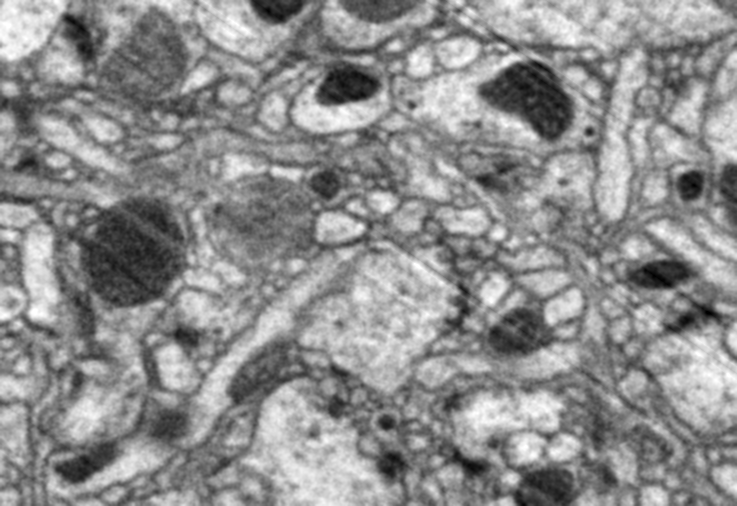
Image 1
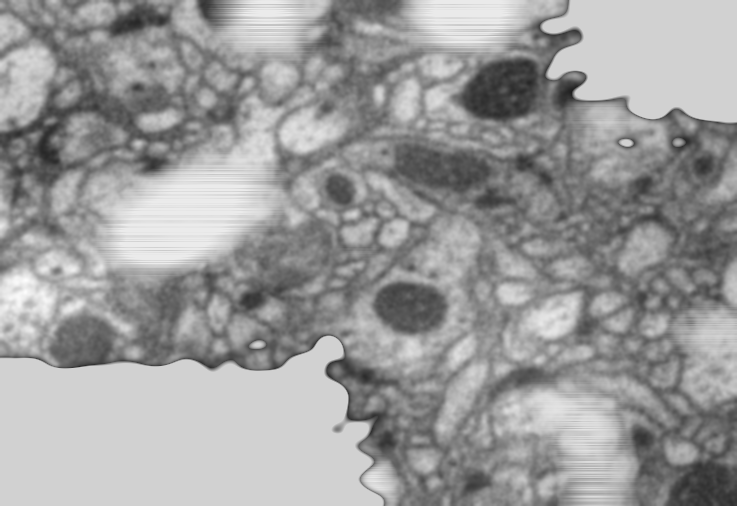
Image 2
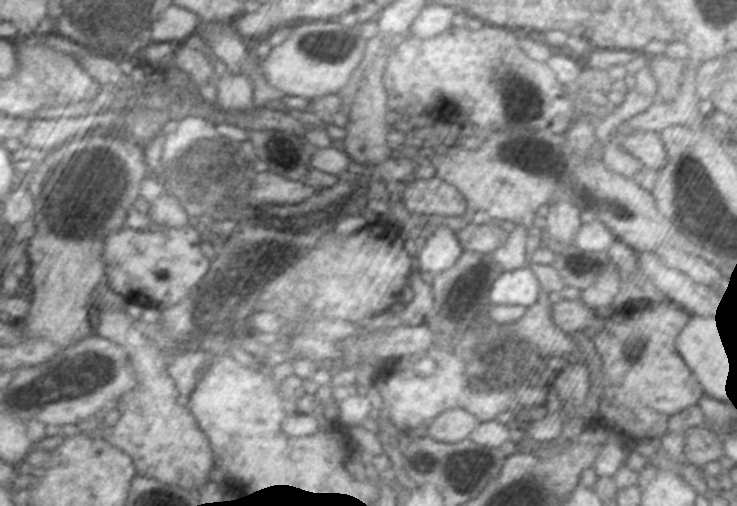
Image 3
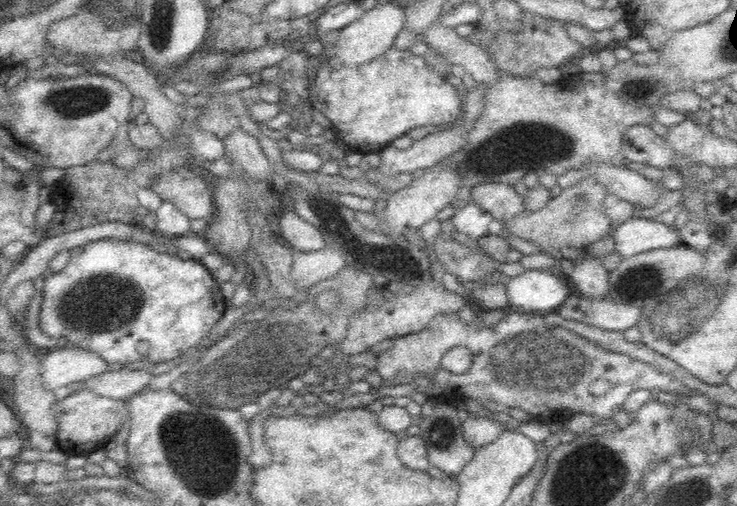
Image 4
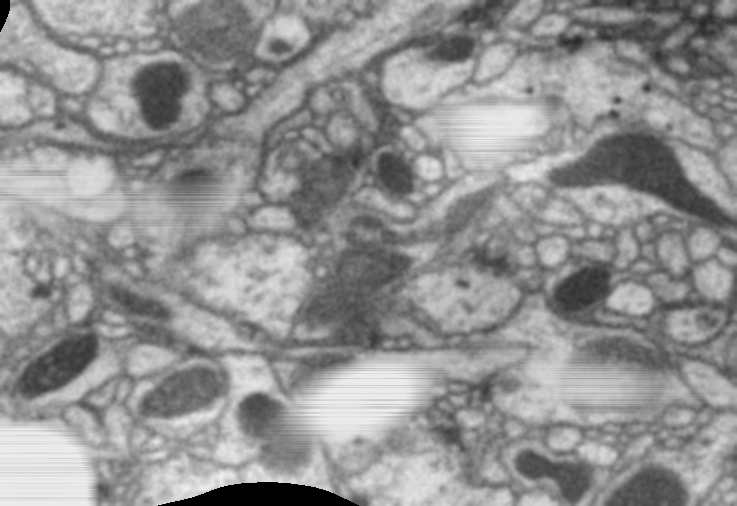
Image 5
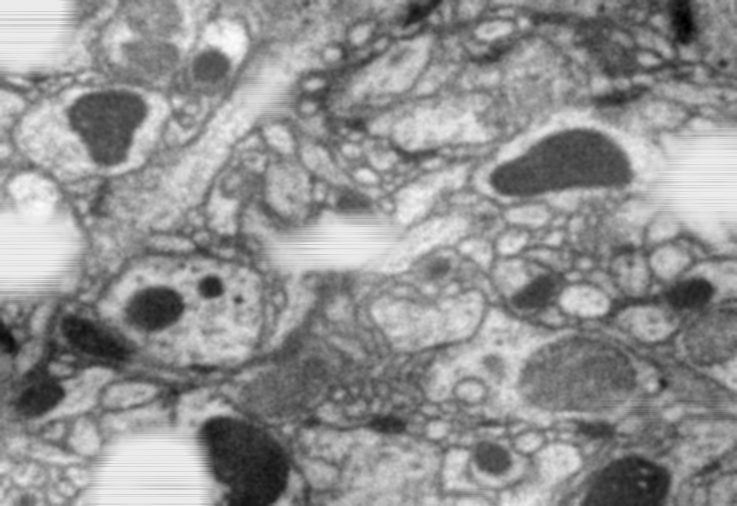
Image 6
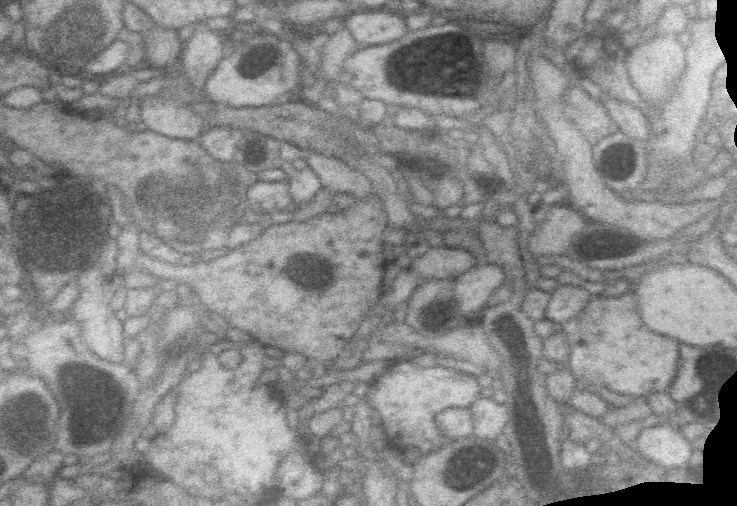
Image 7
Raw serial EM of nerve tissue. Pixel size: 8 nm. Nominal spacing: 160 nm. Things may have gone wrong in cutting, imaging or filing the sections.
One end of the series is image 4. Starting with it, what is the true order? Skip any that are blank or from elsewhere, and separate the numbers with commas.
4, 6, 5, 3, 1, 7, 2

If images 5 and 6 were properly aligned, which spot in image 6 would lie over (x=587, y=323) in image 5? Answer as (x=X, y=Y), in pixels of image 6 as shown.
(x=542, y=328)

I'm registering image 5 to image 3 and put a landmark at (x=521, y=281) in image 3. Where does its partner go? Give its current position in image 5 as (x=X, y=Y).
(x=627, y=294)

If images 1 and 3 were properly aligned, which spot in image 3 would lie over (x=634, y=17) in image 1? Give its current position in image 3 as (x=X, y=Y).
(x=599, y=8)

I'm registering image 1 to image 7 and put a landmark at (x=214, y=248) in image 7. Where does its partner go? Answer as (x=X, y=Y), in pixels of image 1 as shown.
(x=285, y=279)

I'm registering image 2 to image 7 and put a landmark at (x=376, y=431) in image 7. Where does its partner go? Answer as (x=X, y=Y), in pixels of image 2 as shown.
(x=491, y=457)

